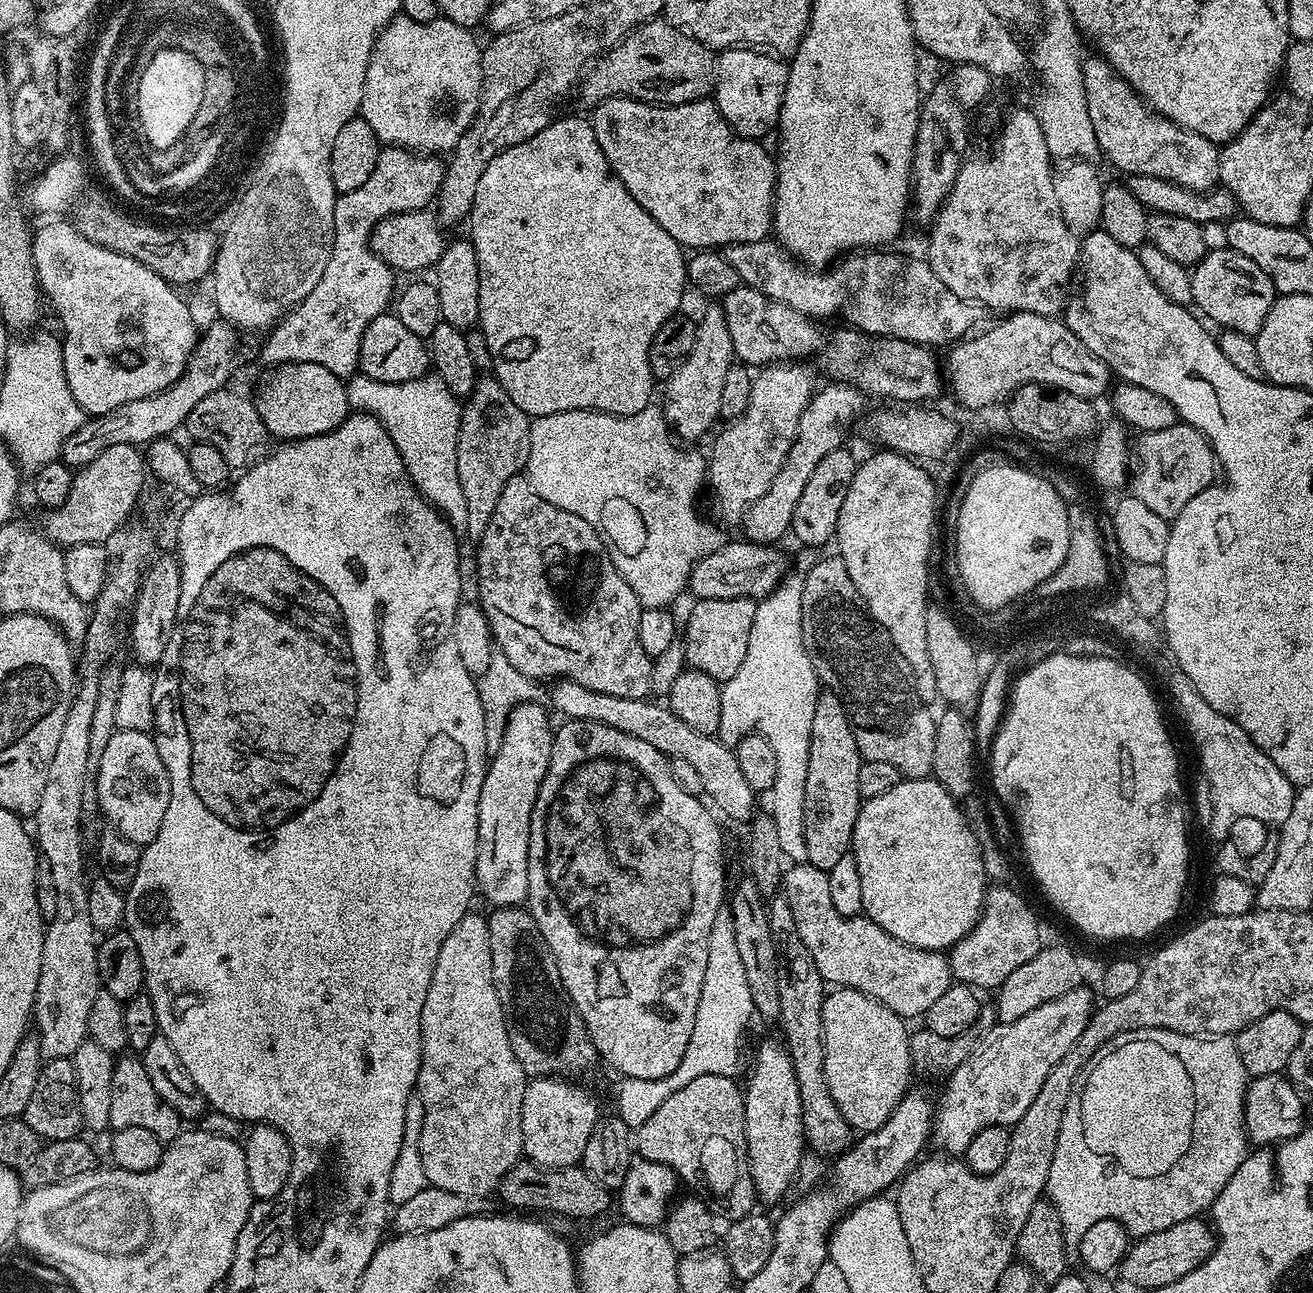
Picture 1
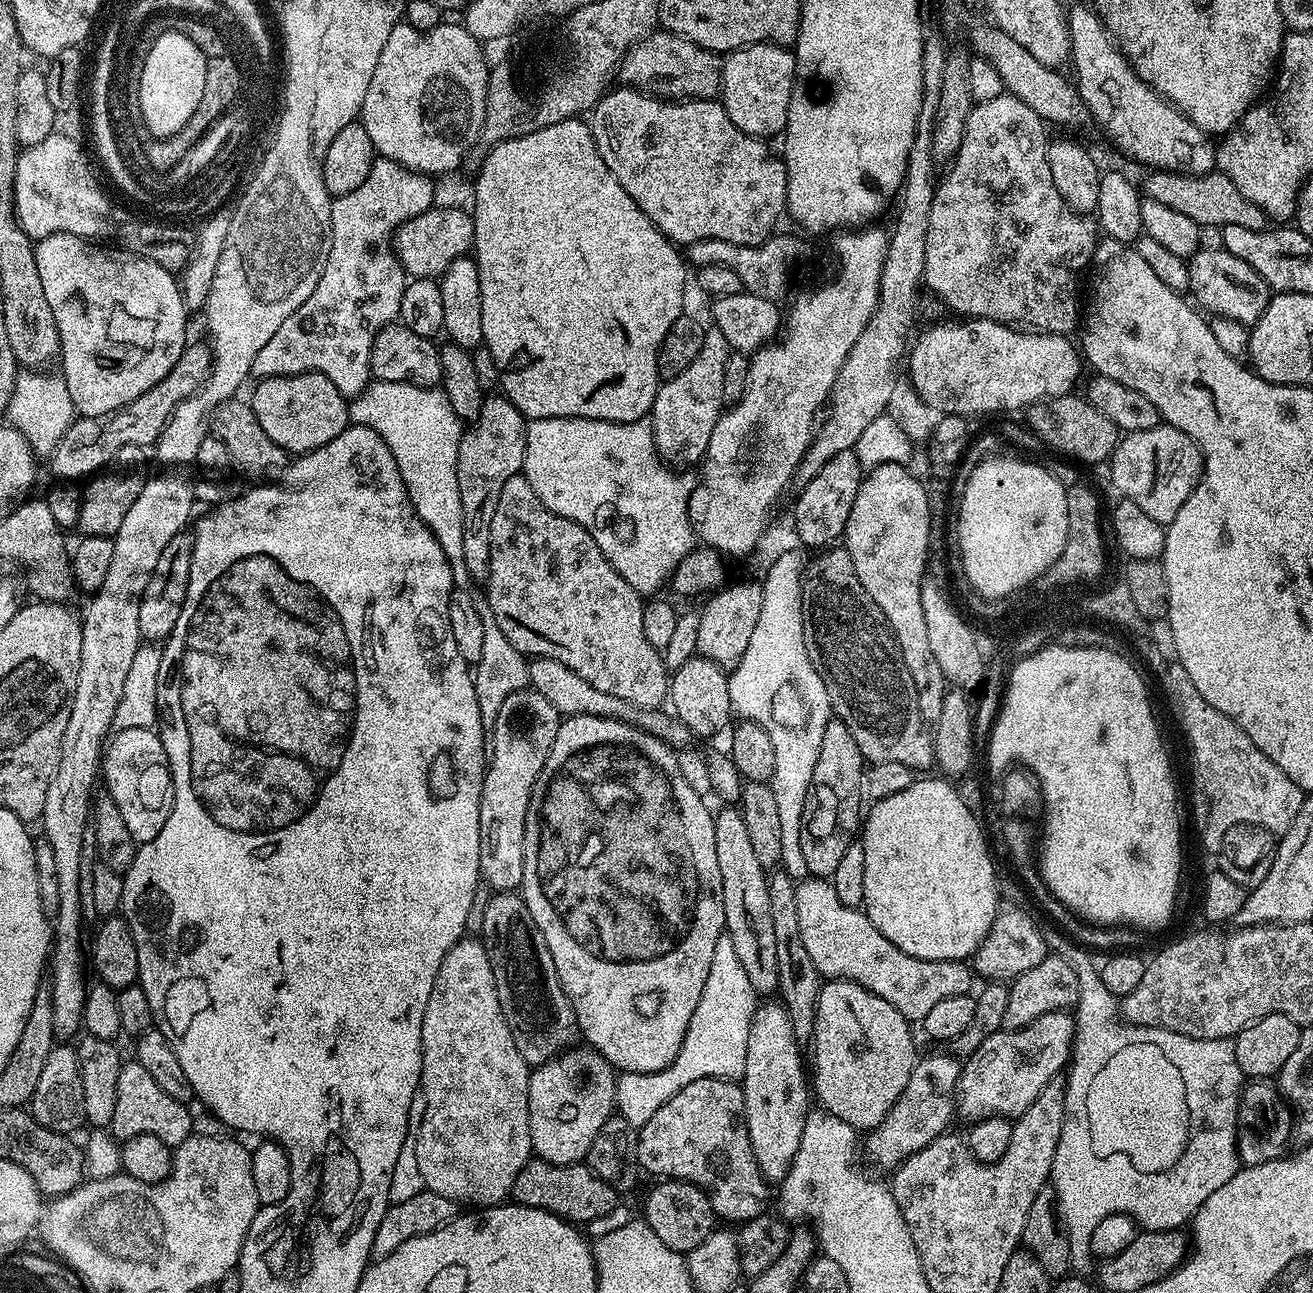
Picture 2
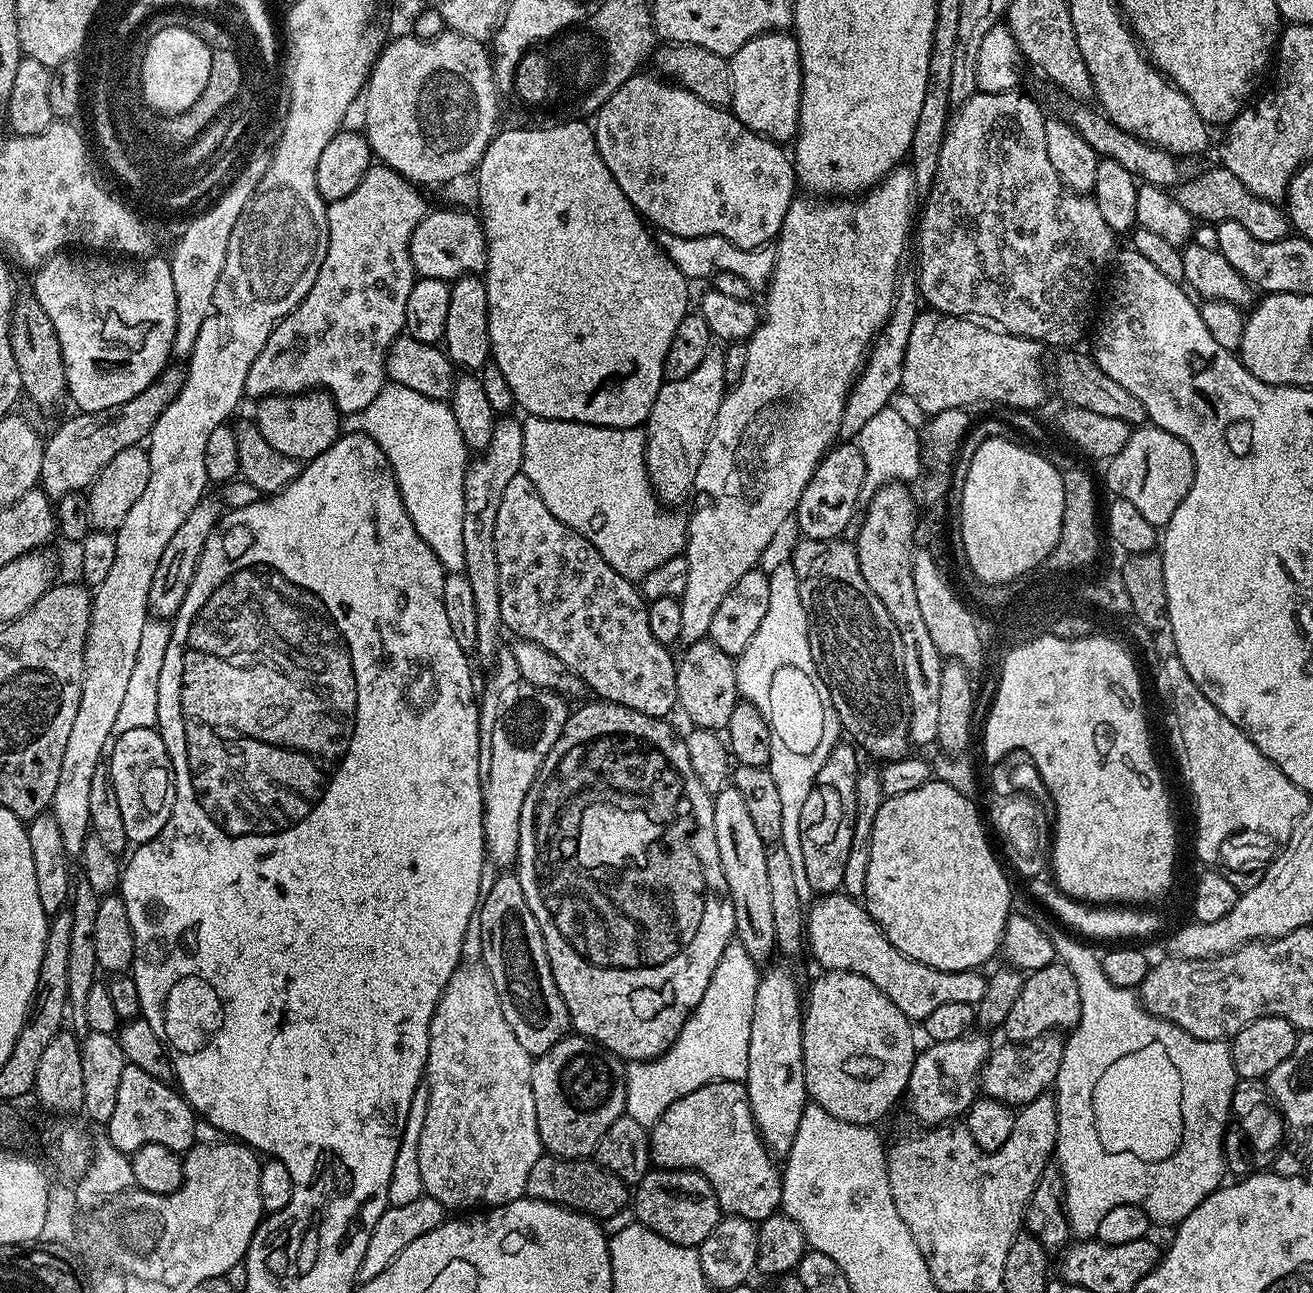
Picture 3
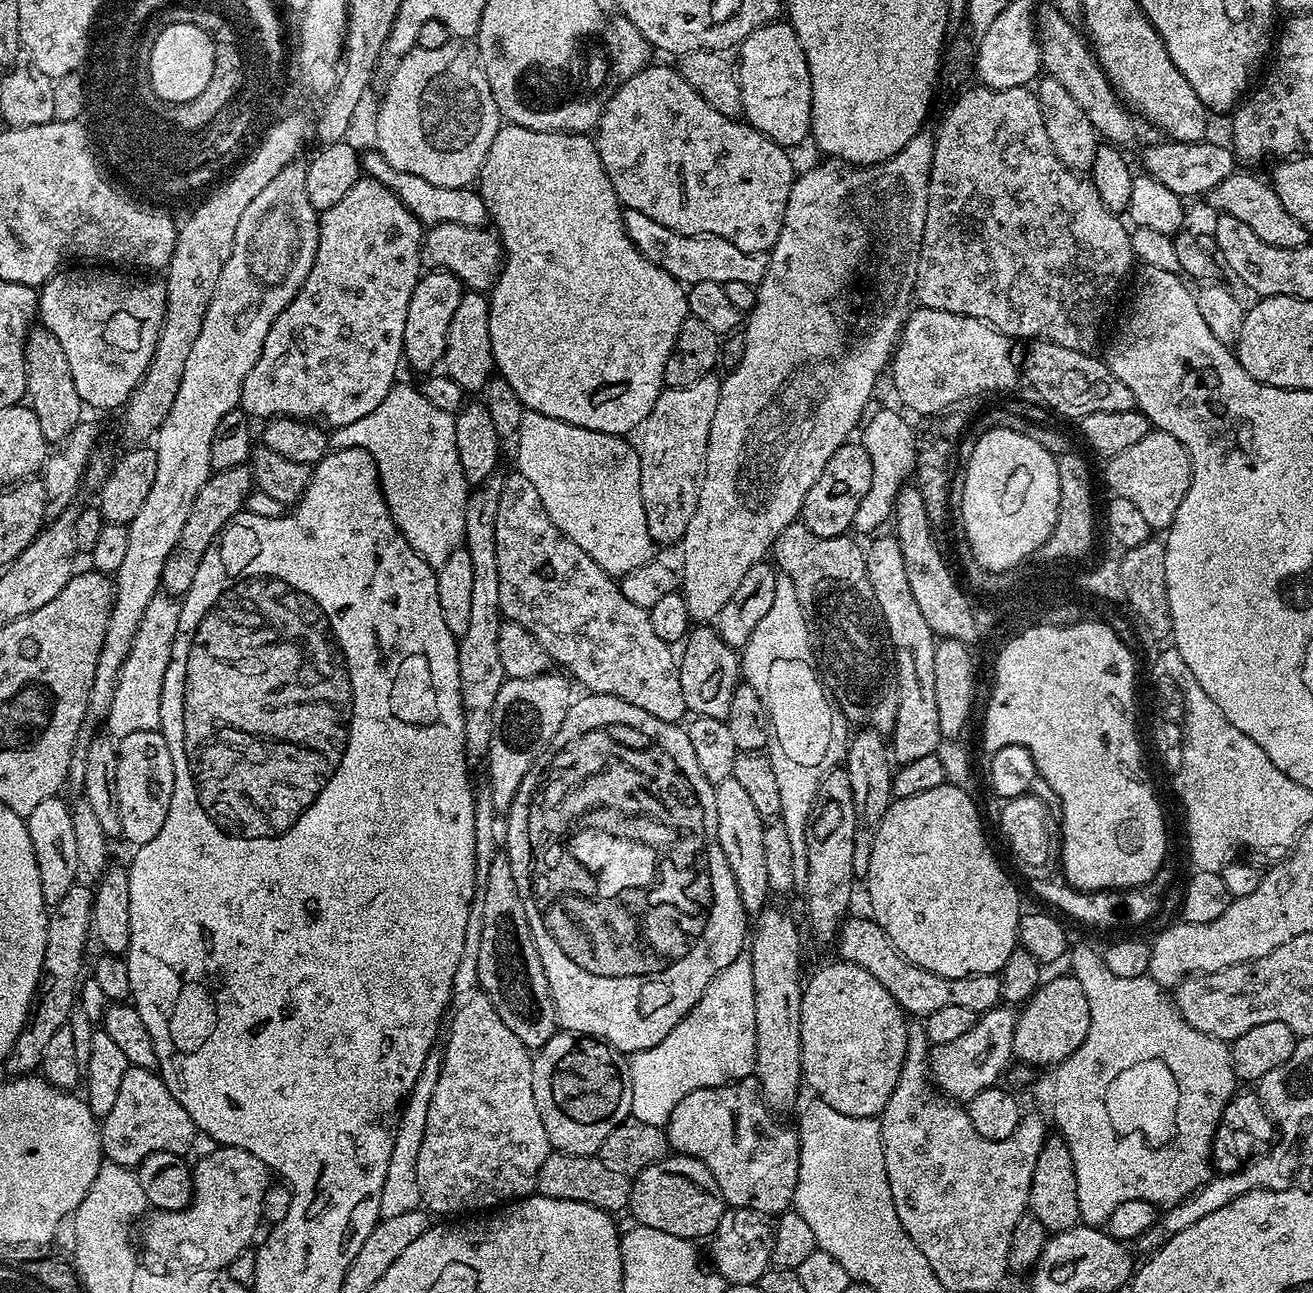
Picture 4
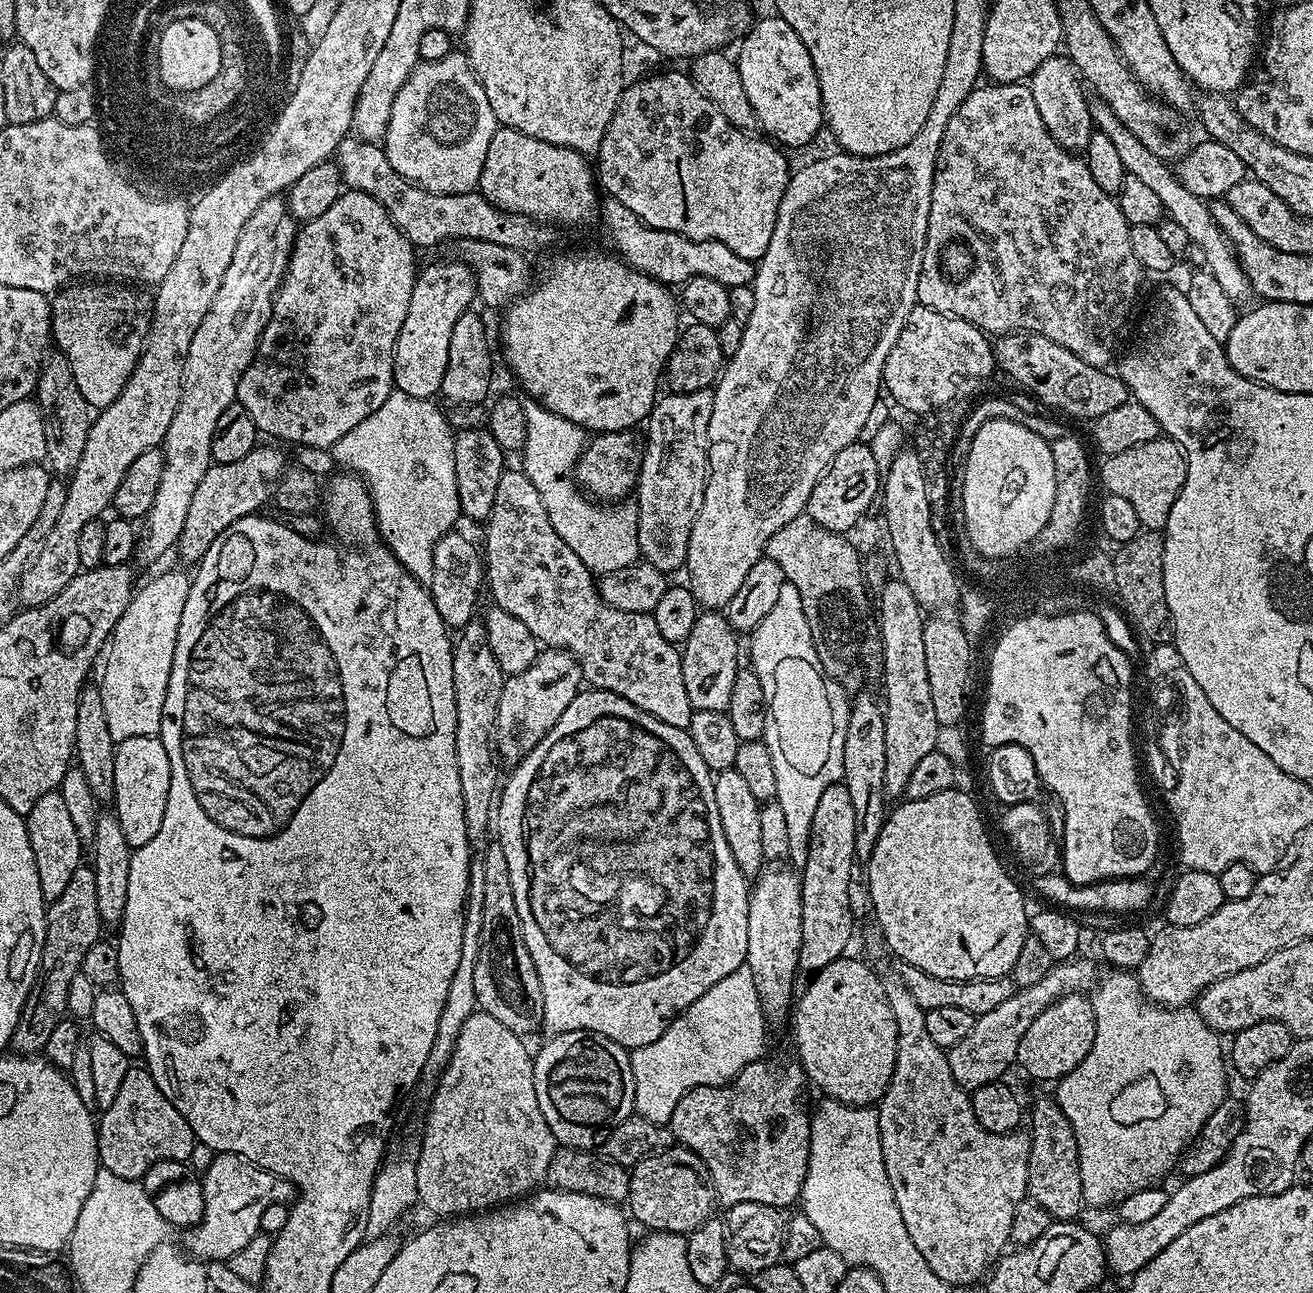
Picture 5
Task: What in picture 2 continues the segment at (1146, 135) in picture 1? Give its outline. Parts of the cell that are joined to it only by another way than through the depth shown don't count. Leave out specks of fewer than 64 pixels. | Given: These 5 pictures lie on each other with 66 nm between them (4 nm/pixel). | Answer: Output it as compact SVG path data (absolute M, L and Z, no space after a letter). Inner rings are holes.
M1076 4L1072 9L1069 7L1066 21L1072 47L1070 64L1071 67L1076 67L1074 83L1080 91L1082 102L1086 102L1090 110L1095 127L1100 127L1130 159L1137 160L1140 164L1149 164L1149 169L1189 174L1213 171L1216 168L1216 144L1213 137L1202 131L1190 117L1179 112L1169 100L1155 92L1142 78L1138 78L1128 59L1120 52L1120 45L1113 40L1111 32L1101 22L1095 8L1084 4Z

